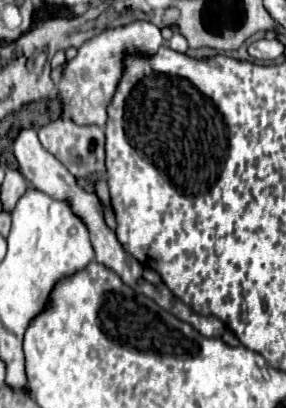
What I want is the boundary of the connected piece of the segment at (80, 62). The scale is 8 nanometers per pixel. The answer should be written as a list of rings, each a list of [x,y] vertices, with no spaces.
[[[132,22],[128,26],[106,30],[88,40],[78,50],[78,56],[68,62],[60,82],[60,100],[64,106],[64,114],[76,124],[96,124],[104,128],[106,106],[112,100],[118,80],[122,76],[122,56],[126,52],[156,52],[162,44],[162,32],[152,22]]]

